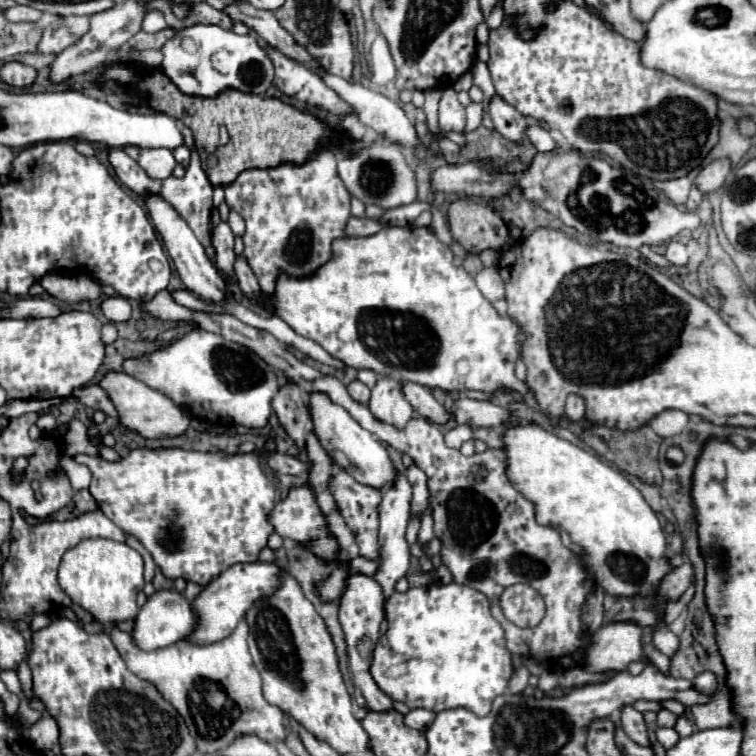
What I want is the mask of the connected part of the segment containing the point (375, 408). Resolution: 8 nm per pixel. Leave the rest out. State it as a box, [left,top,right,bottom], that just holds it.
[368,377,414,429]

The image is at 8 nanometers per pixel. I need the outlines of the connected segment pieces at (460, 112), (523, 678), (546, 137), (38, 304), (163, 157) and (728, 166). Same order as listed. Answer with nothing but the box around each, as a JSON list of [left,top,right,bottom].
[[438,89,466,131],[508,667,530,695],[526,125,556,153],[6,297,62,319],[136,149,176,179],[696,159,732,193]]

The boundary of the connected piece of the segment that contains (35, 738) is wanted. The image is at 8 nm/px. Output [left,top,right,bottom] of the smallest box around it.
[28,717,60,751]

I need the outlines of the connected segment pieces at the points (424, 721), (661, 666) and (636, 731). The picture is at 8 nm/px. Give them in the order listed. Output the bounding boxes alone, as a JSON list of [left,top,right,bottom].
[[406,709,436,729],[649,649,670,675],[622,705,650,747]]

